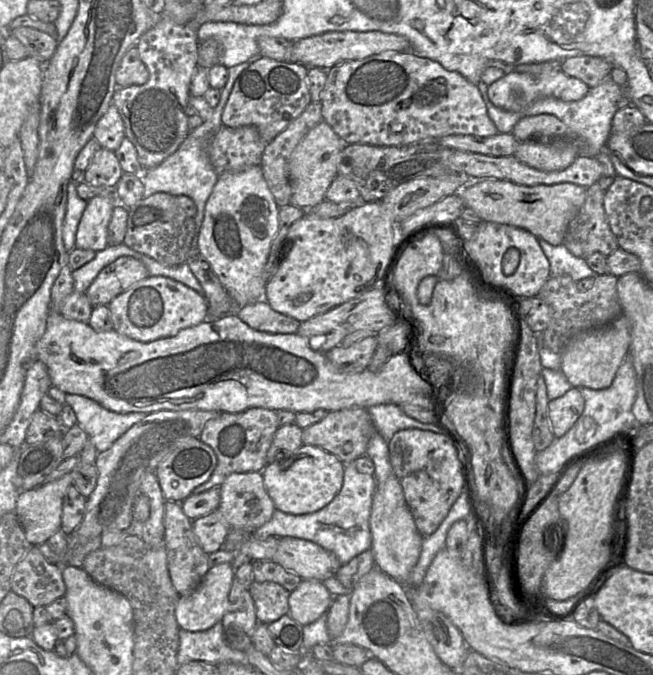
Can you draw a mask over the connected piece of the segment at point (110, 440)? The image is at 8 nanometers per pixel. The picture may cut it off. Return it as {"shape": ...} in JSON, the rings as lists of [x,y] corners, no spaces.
{"shape":[[[65,393],[65,402],[74,410],[77,424],[87,433],[97,452],[109,449],[120,436],[147,415],[139,412],[117,413],[79,394]]]}

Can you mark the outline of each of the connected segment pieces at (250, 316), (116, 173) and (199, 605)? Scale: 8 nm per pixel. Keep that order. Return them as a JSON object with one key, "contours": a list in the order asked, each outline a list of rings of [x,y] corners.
{"contours":[[[[266,301],[237,307],[233,313],[249,327],[271,334],[296,333],[301,323],[290,316],[273,310]]],[[[101,148],[85,171],[84,182],[93,186],[115,188],[122,175],[123,170],[115,153]]],[[[229,563],[213,566],[191,594],[179,598],[175,618],[180,629],[201,632],[221,622],[228,608],[234,572]]]]}

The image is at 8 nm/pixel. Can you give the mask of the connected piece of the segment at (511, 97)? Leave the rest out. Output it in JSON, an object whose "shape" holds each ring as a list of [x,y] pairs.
{"shape":[[[560,69],[546,71],[540,75],[511,71],[488,86],[488,96],[495,106],[507,111],[519,112],[541,97],[554,97],[564,102],[578,101],[587,95],[589,89],[583,81],[566,75]]]}

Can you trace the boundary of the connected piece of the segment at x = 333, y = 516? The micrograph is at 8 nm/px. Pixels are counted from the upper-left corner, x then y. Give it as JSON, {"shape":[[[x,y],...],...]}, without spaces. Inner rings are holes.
{"shape":[[[354,461],[345,463],[344,468],[342,488],[329,504],[316,512],[301,515],[292,515],[275,509],[271,519],[252,532],[253,538],[292,537],[308,540],[333,553],[341,565],[370,549],[370,516],[377,481],[374,475],[360,473]]]}

